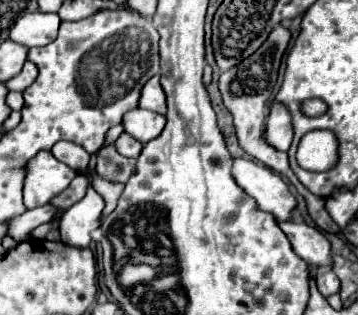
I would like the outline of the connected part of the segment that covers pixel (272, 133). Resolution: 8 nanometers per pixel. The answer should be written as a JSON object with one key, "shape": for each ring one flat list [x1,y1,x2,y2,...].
{"shape":[[277,102,271,104,265,136,269,136,269,144,273,144,277,150,283,152,289,150,293,142,293,124,291,124,289,108,285,108,285,104,277,104]]}

